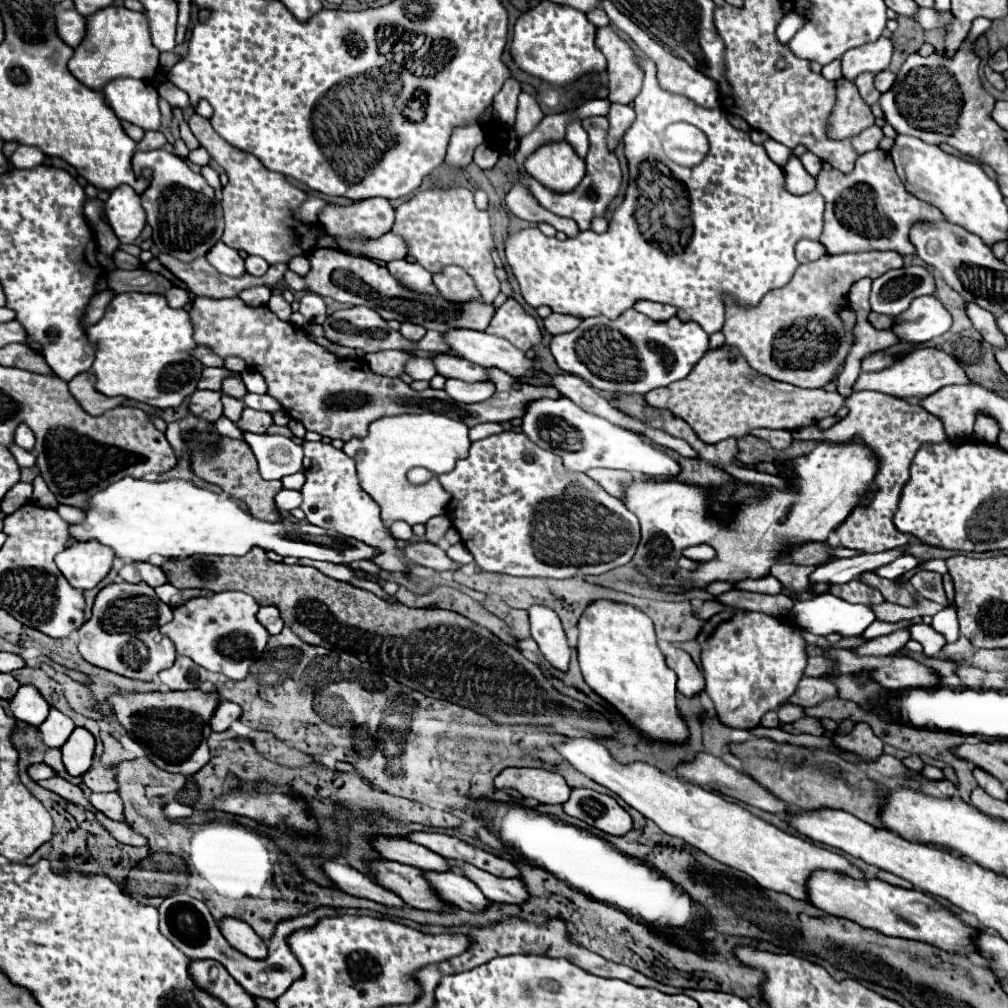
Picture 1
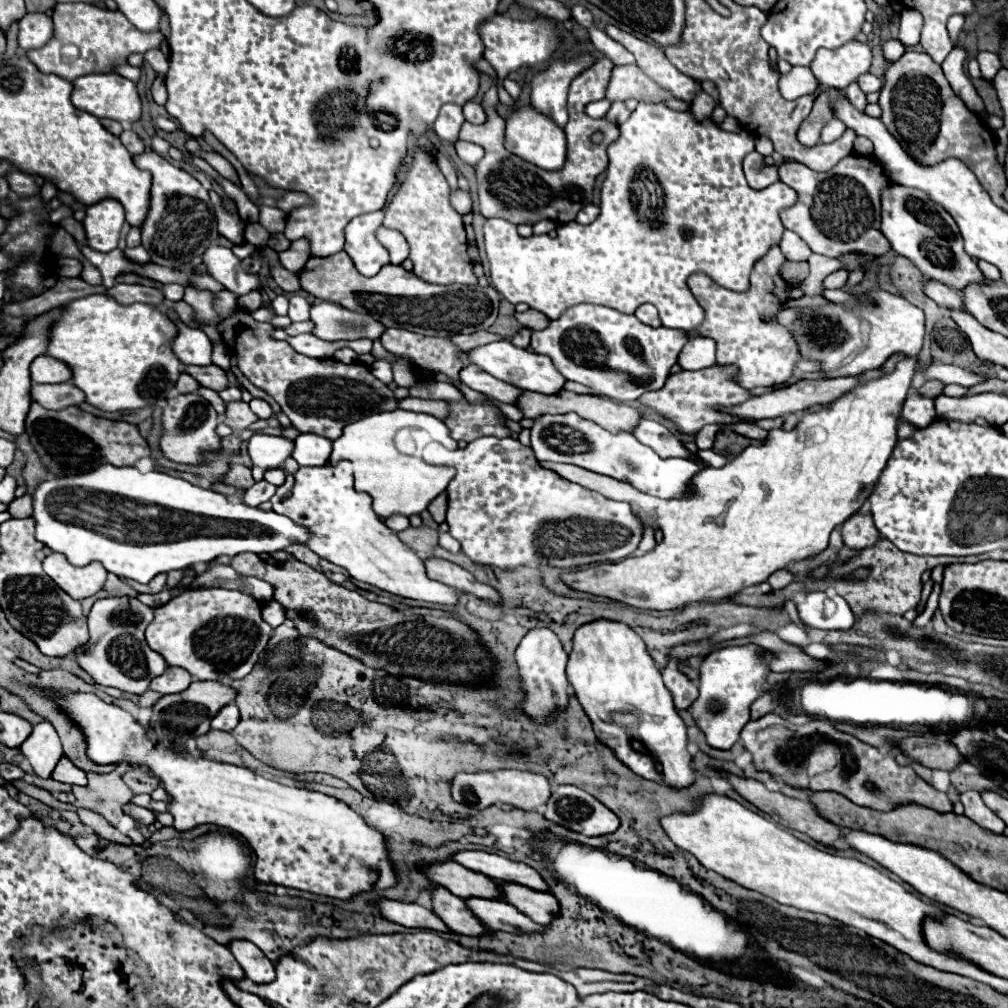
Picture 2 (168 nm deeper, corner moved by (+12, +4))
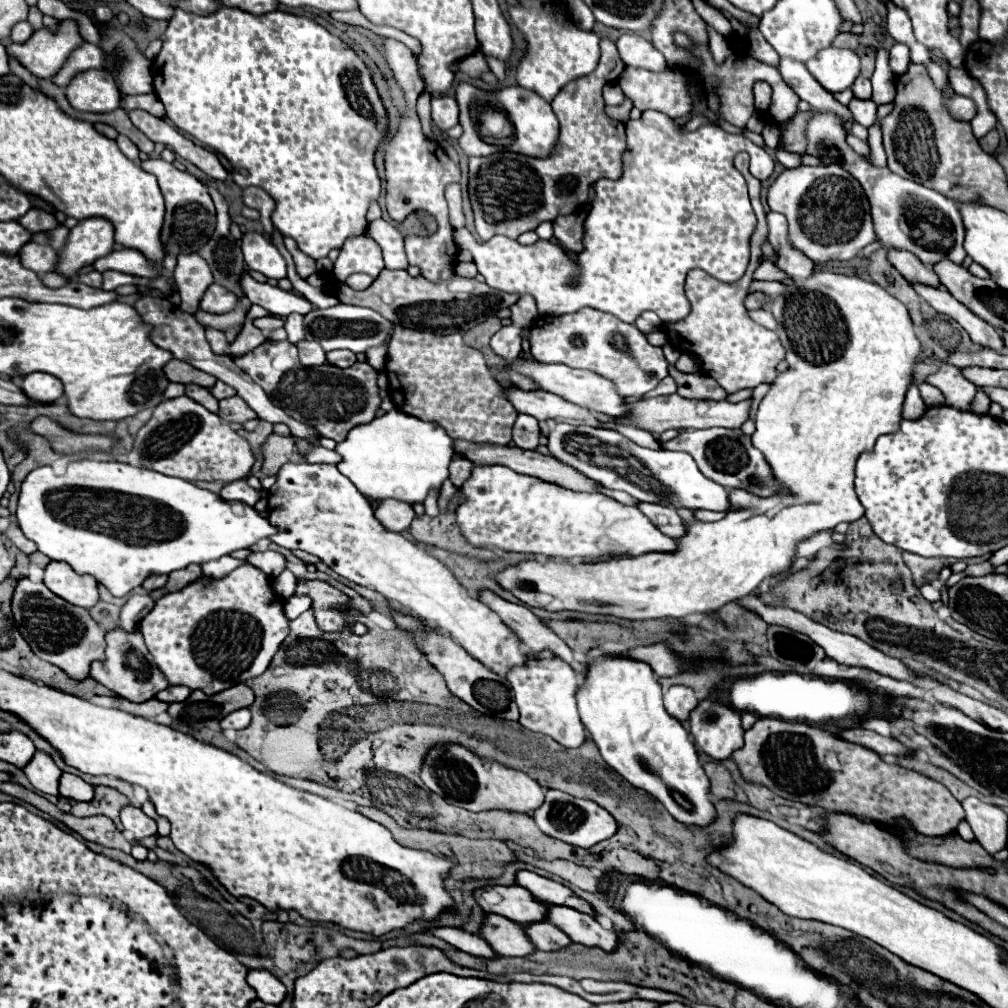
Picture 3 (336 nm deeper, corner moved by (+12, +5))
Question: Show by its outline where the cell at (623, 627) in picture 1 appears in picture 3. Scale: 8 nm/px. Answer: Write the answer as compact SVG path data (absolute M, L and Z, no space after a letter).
M600 654L592 658L592 662L588 662L584 670L584 684L576 692L576 702L580 720L586 726L590 738L596 742L608 766L612 766L632 786L656 796L678 822L708 826L708 822L714 820L714 806L708 800L708 776L700 766L698 752L690 742L690 734L682 728L680 720L666 712L662 704L662 688L650 664L624 654Z

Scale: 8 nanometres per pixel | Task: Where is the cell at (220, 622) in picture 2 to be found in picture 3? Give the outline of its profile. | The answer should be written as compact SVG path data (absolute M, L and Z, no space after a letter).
M242 564L222 580L196 580L178 592L156 600L152 612L142 620L144 642L170 684L184 684L206 694L222 692L236 682L260 676L282 640L288 636L288 620L282 612L282 598L272 592L270 578L252 564Z

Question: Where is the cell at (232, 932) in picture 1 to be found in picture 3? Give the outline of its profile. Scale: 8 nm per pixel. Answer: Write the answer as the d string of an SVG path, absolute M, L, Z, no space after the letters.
M260 968L248 970L248 984L256 990L258 998L266 1004L280 1004L282 998L286 996L284 984L268 970L260 970Z

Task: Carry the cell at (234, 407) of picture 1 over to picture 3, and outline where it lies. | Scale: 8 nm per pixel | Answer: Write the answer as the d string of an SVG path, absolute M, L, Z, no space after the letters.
M186 384L186 394L188 394L192 400L200 402L200 404L202 404L204 408L208 408L210 412L218 412L218 400L210 394L208 388L202 388L202 386L198 386L198 384Z

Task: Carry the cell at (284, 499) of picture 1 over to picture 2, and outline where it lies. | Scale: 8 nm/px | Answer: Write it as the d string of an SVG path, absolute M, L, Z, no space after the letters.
M260 481L260 483L254 483L252 487L248 487L242 495L242 503L250 505L250 507L258 507L260 503L264 501L270 501L270 497L274 495L276 487L270 485L268 481Z

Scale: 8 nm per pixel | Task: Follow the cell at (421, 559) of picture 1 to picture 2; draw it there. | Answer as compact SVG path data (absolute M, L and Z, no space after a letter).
M432 557L432 559L426 559L426 571L428 571L428 577L432 579L438 579L450 587L454 587L456 591L462 591L462 593L468 593L468 595L474 595L482 601L490 601L494 605L500 605L502 603L502 597L500 593L492 587L492 585L486 585L486 583L480 583L474 579L474 575L446 559L438 559L438 557Z

